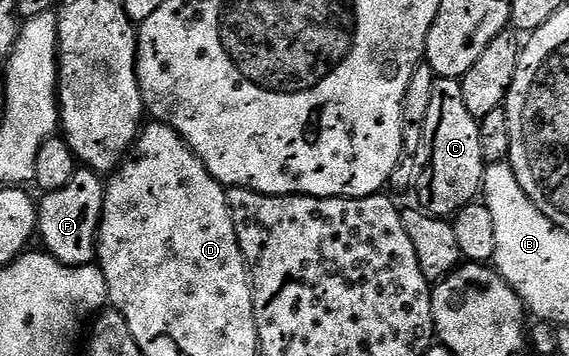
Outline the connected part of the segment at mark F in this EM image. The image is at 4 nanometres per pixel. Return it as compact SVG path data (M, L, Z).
M78 169L71 181L63 185L63 189L44 192L37 203L36 234L41 235L44 250L54 255L63 265L68 267L87 267L97 258L97 227L101 223L101 214L105 204L106 180L98 172L88 169Z

